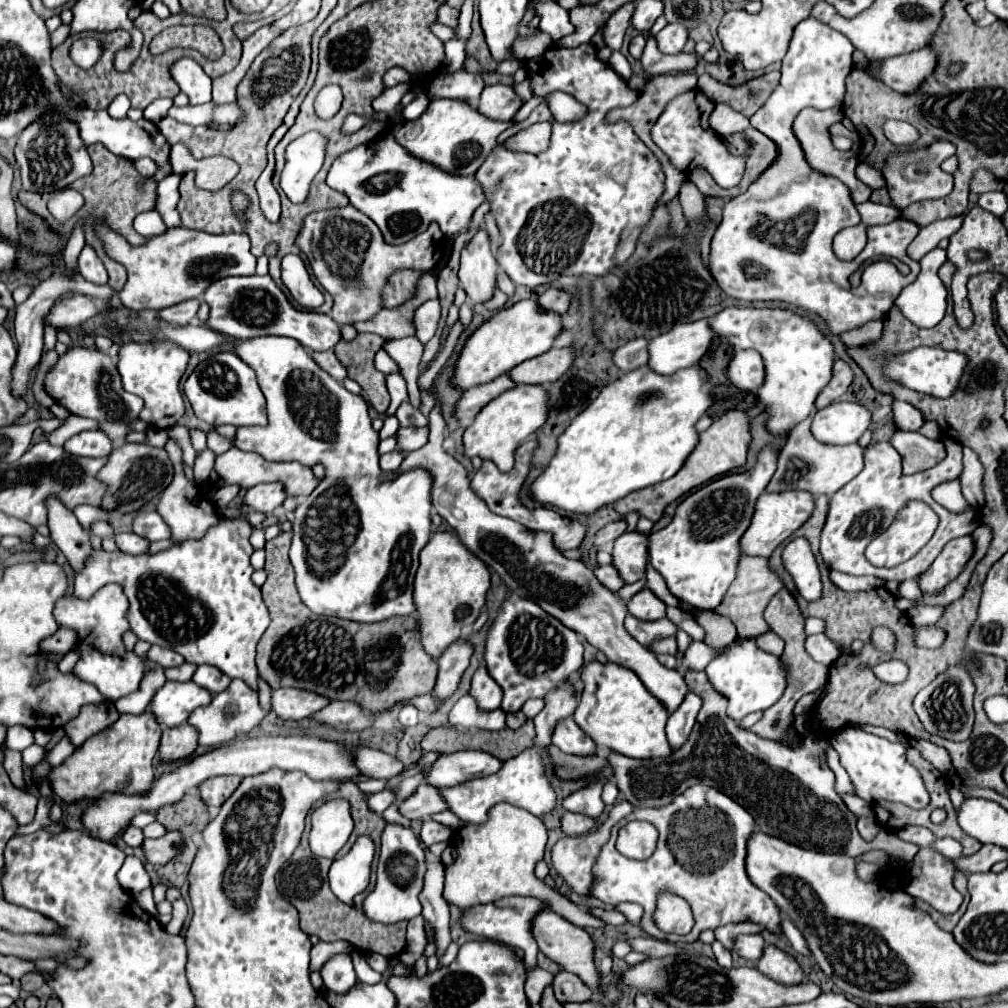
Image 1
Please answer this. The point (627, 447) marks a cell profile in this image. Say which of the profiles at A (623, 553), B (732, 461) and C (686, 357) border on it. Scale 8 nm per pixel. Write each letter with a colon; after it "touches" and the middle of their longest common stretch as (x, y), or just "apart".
A: apart
B: touches (664, 480)
C: touches (668, 374)

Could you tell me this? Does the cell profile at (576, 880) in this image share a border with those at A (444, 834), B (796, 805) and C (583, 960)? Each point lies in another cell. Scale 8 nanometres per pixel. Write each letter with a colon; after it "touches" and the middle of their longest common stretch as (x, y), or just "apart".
A: apart
B: touches (628, 801)
C: apart

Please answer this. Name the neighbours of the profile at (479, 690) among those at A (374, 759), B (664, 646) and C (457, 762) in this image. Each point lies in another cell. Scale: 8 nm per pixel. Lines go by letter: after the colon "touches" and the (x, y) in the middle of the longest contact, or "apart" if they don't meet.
A: apart
B: apart
C: apart

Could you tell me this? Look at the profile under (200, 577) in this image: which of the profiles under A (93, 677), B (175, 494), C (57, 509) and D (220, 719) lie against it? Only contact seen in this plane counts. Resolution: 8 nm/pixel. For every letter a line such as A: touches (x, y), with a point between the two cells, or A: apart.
A: touches (103, 586)
B: touches (198, 538)
C: touches (85, 561)
D: touches (245, 684)

